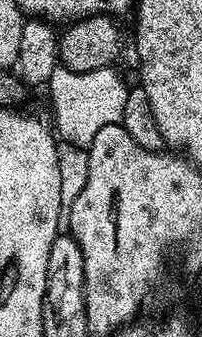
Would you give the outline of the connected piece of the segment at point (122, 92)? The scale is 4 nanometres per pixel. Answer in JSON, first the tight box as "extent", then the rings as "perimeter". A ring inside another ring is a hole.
{"extent":[48,67,128,148],"perimeter":[[[56,67],[48,84],[55,121],[53,125],[58,138],[73,147],[90,148],[95,135],[103,127],[120,124],[128,98],[128,86],[124,84],[114,68],[97,71],[75,72]]]}

